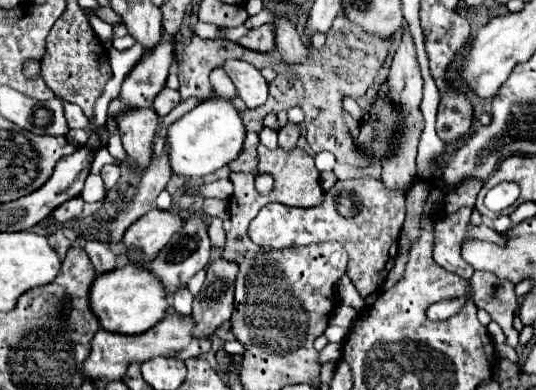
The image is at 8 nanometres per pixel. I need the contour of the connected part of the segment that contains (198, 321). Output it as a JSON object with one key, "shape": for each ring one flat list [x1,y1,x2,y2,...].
{"shape":[[215,259,209,267,207,267,207,279,199,291,199,295,193,301,193,337,199,339,207,339,215,333,217,327,221,327,225,321,229,321,231,313,233,313,233,291,235,291,235,277,237,277,237,265,229,263,225,259]]}

